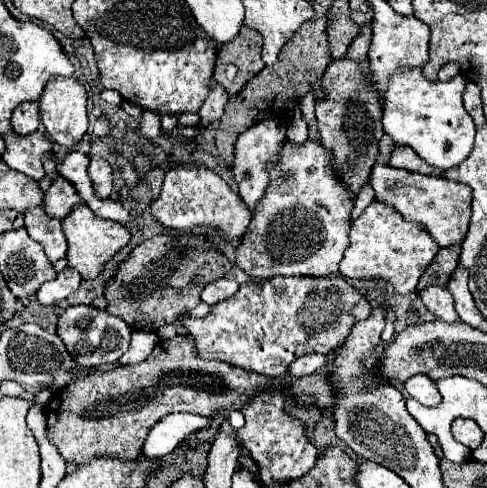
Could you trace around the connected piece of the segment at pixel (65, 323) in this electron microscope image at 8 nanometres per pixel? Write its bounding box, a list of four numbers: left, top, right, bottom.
[58,305,130,367]

